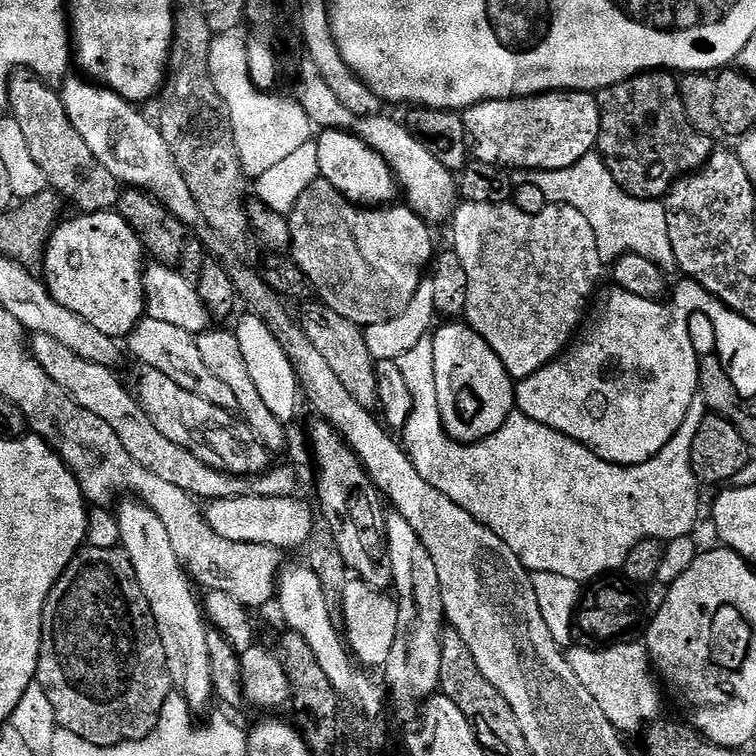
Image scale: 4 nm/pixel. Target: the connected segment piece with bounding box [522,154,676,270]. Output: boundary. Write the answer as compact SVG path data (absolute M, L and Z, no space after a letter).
M599 154L583 156L574 166L562 170L523 173L523 183L538 186L549 204L574 206L578 214L583 214L594 230L600 256L605 262L614 262L627 252L650 258L661 270L676 268L674 246L670 246L670 234L666 230L666 210L660 200L639 200L636 196L623 192L614 182L610 170L604 165L604 157Z

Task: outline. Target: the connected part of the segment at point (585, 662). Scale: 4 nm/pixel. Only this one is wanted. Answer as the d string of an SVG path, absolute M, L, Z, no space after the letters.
M613 642L607 646L576 647L569 647L566 652L570 670L578 674L578 682L590 690L590 698L602 706L602 714L610 718L617 730L624 734L639 733L645 726L661 719L660 688L656 685L654 665L643 643Z

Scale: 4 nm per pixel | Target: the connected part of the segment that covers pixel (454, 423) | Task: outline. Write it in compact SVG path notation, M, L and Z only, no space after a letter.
M444 322L431 333L432 353L434 354L434 386L438 398L440 422L445 432L462 444L474 444L492 436L508 420L514 411L514 381L502 366L498 354L490 350L488 343L473 328L464 322Z

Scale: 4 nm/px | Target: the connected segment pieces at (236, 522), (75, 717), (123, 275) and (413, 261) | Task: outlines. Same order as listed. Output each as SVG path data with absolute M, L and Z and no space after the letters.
M234 496L226 500L213 500L204 510L208 525L219 537L247 544L270 545L282 552L305 547L313 524L311 503L296 496Z
M87 546L81 547L76 557L68 564L68 569L62 573L58 578L58 582L50 590L42 614L42 638L40 639L40 657L36 667L35 681L46 692L46 696L54 708L57 725L65 732L78 734L78 738L82 738L94 746L109 748L126 742L145 740L155 726L158 725L163 703L166 702L167 696L174 690L174 685L166 662L166 650L162 646L162 638L158 634L158 626L154 622L154 614L146 602L146 594L142 594L142 586L138 586L134 566L124 552L123 547L111 548L110 550L98 550Z
M115 210L76 214L73 220L66 220L57 223L56 227L52 229L52 237L49 238L48 246L44 249L42 279L48 286L48 292L54 298L54 302L66 306L66 310L74 310L74 314L78 314L78 318L86 318L86 322L90 322L90 326L94 326L94 330L102 330L102 334L113 338L127 338L136 328L136 323L145 319L146 316L144 311L144 269L146 267L144 245L140 243L140 238L137 236L135 230Z
M317 179L308 189L298 198L298 202L293 206L291 212L287 213L288 226L290 228L290 238L292 246L290 255L295 260L296 265L300 268L302 274L308 279L311 291L317 292L319 303L326 305L330 310L334 310L334 314L338 314L342 318L346 318L350 322L361 326L369 324L382 323L384 320L395 316L401 309L411 302L411 298L419 286L422 277L426 272L426 265L433 259L432 252L432 232L433 229L420 216L417 216L411 208L407 206L357 206L348 200L338 190L334 190L334 186L330 186L325 180Z

